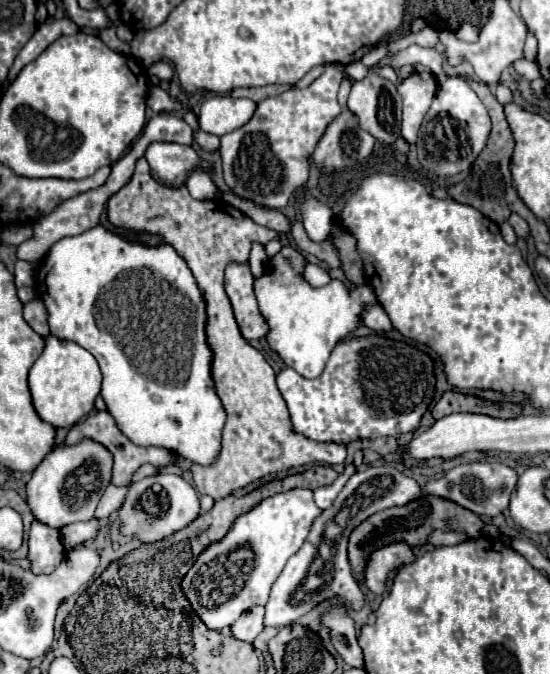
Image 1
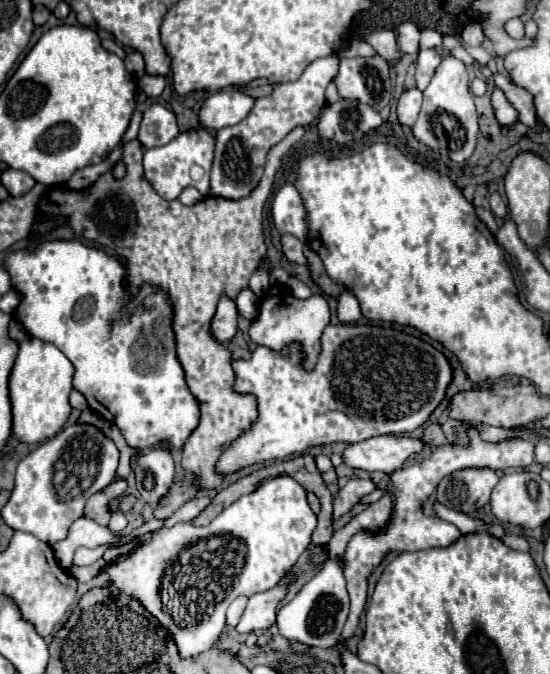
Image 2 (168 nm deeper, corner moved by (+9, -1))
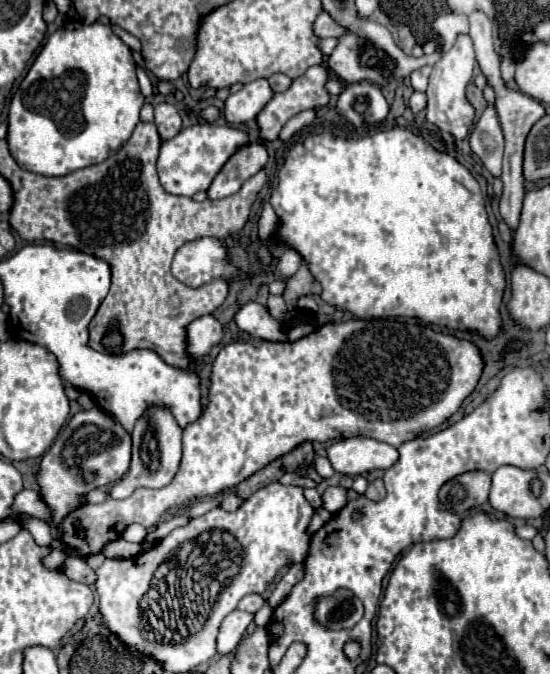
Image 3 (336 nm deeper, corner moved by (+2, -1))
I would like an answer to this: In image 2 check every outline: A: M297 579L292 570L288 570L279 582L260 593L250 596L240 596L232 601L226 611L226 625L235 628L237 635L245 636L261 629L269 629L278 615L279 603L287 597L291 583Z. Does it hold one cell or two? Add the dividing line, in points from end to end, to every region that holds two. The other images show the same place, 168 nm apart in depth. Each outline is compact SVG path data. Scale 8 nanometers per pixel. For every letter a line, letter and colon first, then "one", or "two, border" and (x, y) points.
A: two, border (248, 598), (242, 613), (235, 628)

